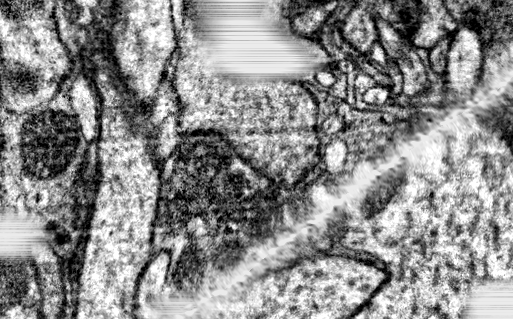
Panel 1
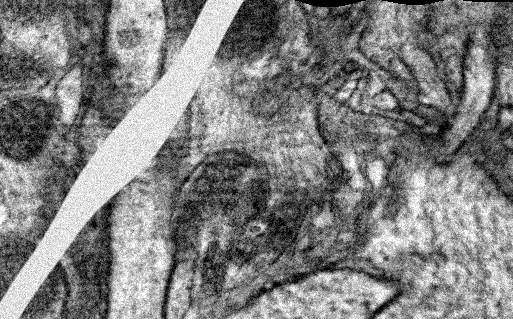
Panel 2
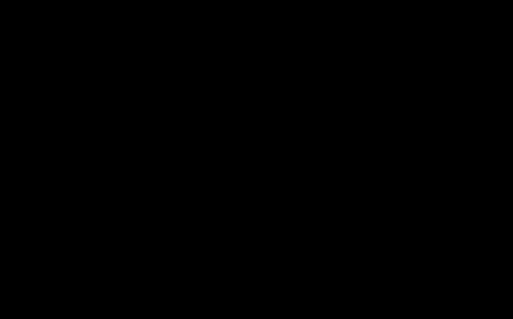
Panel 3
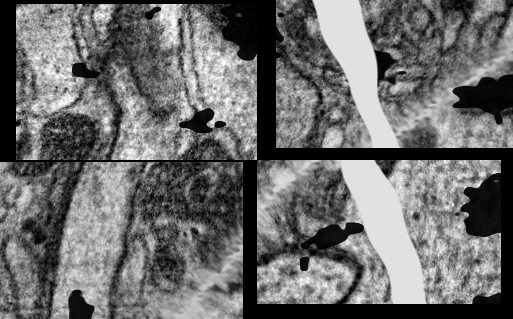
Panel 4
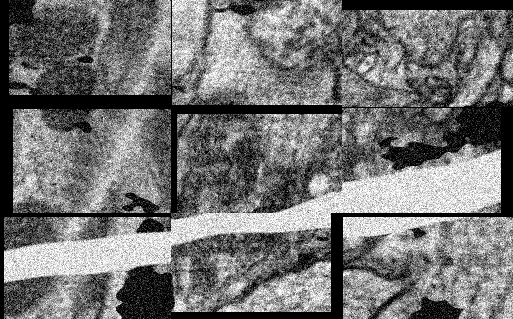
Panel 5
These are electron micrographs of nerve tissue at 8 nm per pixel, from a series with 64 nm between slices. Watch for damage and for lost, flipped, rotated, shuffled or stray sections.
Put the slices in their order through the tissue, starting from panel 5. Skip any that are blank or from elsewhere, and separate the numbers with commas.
5, 2, 1, 4

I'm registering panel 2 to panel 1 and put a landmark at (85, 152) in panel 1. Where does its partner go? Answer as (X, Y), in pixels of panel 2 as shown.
(63, 136)

